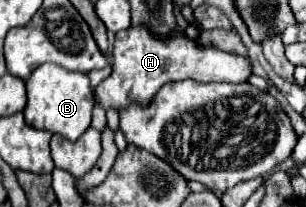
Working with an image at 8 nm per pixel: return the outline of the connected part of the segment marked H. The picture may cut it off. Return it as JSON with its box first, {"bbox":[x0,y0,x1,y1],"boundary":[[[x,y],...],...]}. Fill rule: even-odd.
{"bbox":[95,27,251,109],"boundary":[[[129,27],[127,31],[119,31],[113,47],[113,73],[105,81],[95,87],[95,101],[107,109],[127,109],[131,103],[149,105],[155,93],[169,81],[181,81],[185,77],[193,77],[195,81],[229,81],[241,83],[251,75],[251,61],[241,55],[231,55],[219,51],[215,47],[201,47],[185,33],[177,31],[169,41],[153,41],[149,31],[143,27]]]}

